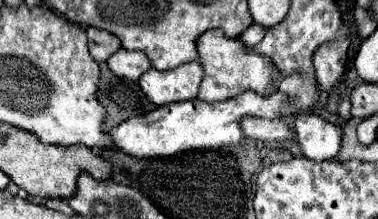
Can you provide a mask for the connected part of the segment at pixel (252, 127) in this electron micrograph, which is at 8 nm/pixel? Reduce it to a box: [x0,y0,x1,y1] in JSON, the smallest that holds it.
[244,119,296,141]

